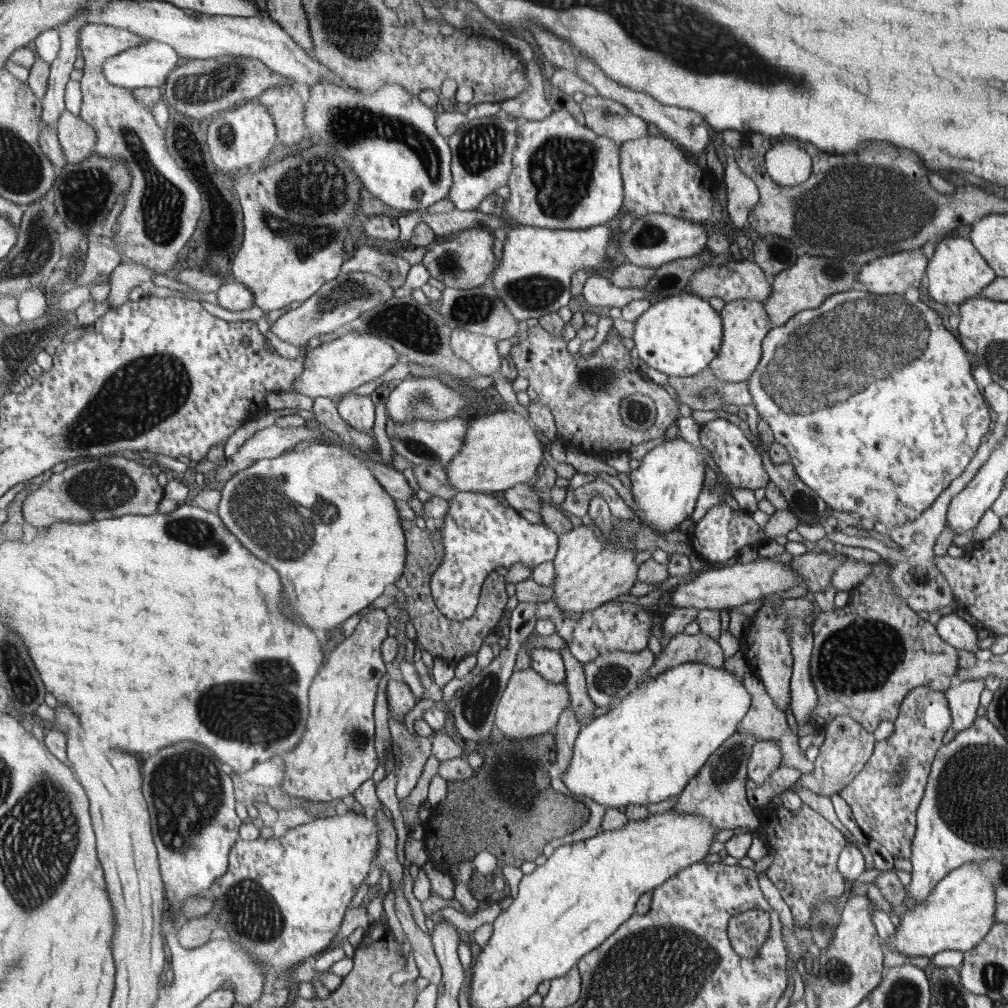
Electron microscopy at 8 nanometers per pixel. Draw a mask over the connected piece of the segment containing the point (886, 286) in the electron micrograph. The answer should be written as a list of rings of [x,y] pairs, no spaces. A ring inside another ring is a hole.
[[[921,249],[892,253],[861,265],[858,282],[868,294],[902,296],[908,288],[920,287],[926,265],[928,258]]]

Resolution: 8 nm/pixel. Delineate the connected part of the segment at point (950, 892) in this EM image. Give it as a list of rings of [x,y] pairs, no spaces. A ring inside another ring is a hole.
[[[964,863],[961,867],[950,871],[942,878],[938,885],[930,891],[922,903],[916,903],[912,908],[904,910],[900,917],[900,924],[895,927],[895,934],[891,940],[887,940],[887,948],[892,952],[903,954],[907,957],[932,957],[944,950],[956,950],[967,952],[977,946],[996,923],[994,923],[994,911],[996,911],[996,884],[992,884],[980,870],[980,864]]]

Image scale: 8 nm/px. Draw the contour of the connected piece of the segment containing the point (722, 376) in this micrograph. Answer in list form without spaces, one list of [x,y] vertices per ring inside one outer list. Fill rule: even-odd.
[[[734,300],[725,304],[720,314],[725,324],[724,342],[720,354],[709,364],[710,370],[723,383],[744,382],[761,362],[763,342],[770,330],[773,330],[773,321],[766,312],[765,302],[760,300]]]

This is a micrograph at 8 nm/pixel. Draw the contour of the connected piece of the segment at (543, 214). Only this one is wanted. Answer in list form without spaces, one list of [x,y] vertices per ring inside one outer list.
[[[565,110],[548,117],[518,123],[519,142],[512,151],[510,171],[510,197],[504,199],[505,215],[521,225],[554,230],[586,230],[605,223],[617,222],[616,214],[622,206],[621,149],[610,137],[576,123]]]

